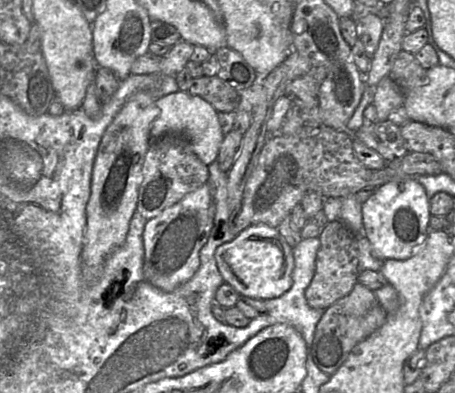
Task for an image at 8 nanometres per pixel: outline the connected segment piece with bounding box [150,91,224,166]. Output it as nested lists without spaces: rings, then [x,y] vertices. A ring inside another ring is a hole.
[[[178,91],[158,98],[156,106],[159,109],[159,115],[151,127],[152,141],[179,135],[187,139],[191,151],[205,165],[209,166],[217,159],[224,135],[218,121],[218,112],[211,104],[198,95]]]

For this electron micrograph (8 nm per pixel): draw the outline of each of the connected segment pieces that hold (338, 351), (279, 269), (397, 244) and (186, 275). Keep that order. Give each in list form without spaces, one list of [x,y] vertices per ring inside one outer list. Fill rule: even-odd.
[[[357,282],[348,295],[324,311],[316,325],[309,355],[321,371],[332,376],[345,362],[353,348],[385,323],[387,315],[374,291]]]
[[[251,224],[234,239],[219,246],[215,260],[224,283],[232,286],[241,296],[259,300],[277,298],[293,283],[293,248],[280,235],[278,228],[266,224]]]
[[[415,179],[387,182],[362,203],[364,235],[371,244],[373,256],[381,260],[406,260],[414,256],[429,233],[429,197]]]
[[[205,183],[149,220],[143,233],[144,279],[165,292],[173,291],[187,282],[199,267],[199,253],[210,235],[214,217],[212,190],[209,184]]]

